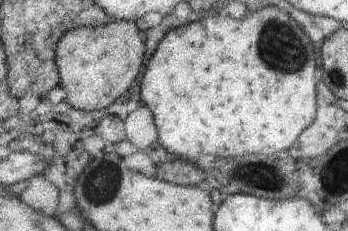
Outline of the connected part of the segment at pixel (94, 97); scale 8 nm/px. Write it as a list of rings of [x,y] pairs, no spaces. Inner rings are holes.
[[[109,20],[106,25],[94,27],[76,27],[72,31],[67,31],[58,41],[55,48],[55,66],[59,71],[59,86],[64,91],[64,103],[68,103],[72,109],[90,113],[106,109],[112,105],[118,97],[128,91],[136,75],[140,73],[144,59],[143,33],[136,28],[134,21]]]

